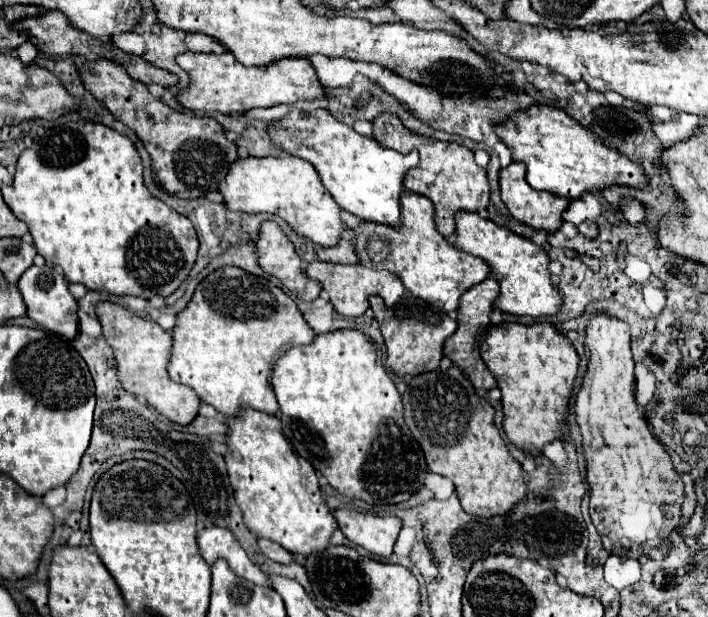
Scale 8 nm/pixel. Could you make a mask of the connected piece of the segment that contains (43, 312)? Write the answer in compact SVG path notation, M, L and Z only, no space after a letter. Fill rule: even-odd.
M32 265L20 277L18 289L28 307L28 317L34 319L42 329L64 335L66 339L74 339L78 335L78 315L76 315L78 305L76 299L70 295L66 275L58 265L44 265L44 267Z

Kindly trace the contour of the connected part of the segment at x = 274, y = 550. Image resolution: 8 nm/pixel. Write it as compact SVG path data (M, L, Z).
M258 539L258 545L260 545L262 553L264 553L268 559L272 559L272 561L278 561L278 563L282 563L282 565L290 565L290 563L294 561L292 553L288 553L288 551L286 551L284 547L280 547L278 543L272 543L272 541L268 541L268 539Z

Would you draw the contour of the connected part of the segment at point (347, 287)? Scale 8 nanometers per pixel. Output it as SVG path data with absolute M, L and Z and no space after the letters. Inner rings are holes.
M314 261L306 267L306 275L320 281L324 289L328 289L328 297L334 305L334 309L340 315L346 317L358 317L366 313L366 301L370 295L378 295L386 301L386 305L396 305L404 297L404 285L400 277L396 279L394 273L388 273L384 269L372 269L366 267L364 263L354 263L354 265L340 265L340 263L326 263L326 261Z

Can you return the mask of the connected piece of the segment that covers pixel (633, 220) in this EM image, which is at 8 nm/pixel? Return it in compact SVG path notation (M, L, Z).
M626 199L624 201L624 219L630 223L630 225L638 225L638 223L644 223L644 207L636 201L636 199Z

